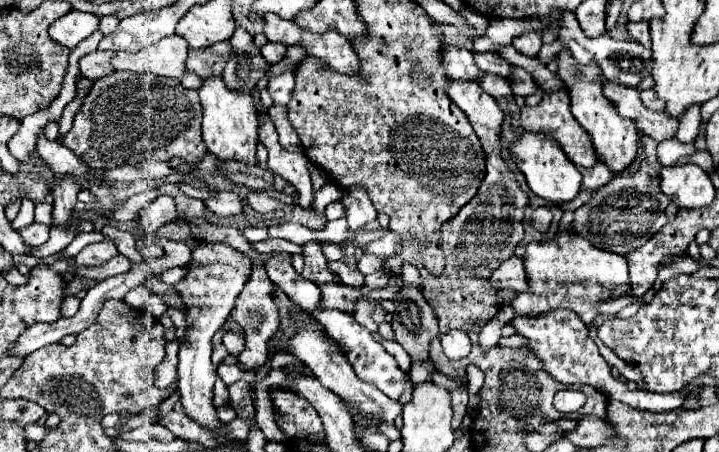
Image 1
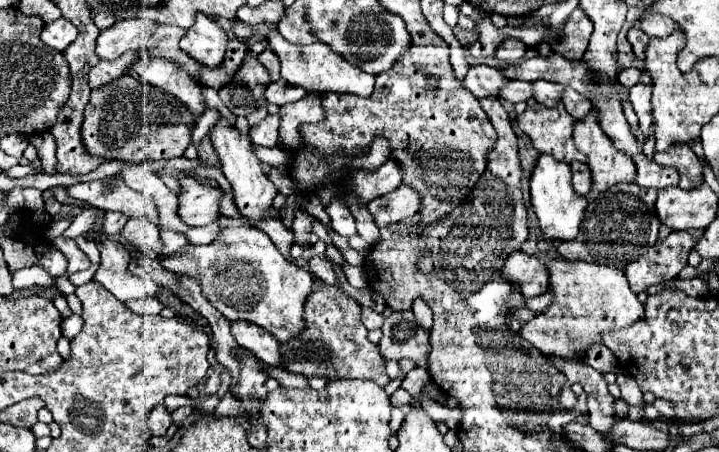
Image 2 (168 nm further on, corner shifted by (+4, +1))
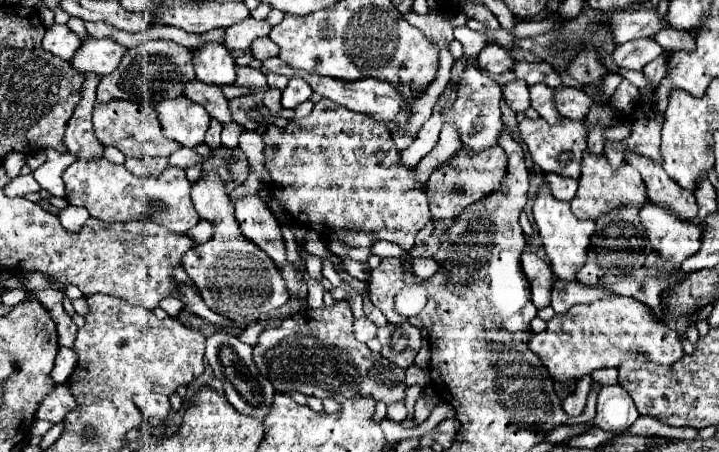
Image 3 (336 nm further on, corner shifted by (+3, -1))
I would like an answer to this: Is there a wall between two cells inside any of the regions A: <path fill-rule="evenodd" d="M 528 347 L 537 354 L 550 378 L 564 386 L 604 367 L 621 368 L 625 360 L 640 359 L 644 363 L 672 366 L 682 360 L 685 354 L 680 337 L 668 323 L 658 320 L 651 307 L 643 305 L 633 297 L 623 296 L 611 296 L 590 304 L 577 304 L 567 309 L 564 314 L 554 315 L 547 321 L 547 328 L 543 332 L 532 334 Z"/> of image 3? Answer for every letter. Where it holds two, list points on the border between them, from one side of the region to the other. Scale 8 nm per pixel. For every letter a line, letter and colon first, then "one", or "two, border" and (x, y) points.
A: one

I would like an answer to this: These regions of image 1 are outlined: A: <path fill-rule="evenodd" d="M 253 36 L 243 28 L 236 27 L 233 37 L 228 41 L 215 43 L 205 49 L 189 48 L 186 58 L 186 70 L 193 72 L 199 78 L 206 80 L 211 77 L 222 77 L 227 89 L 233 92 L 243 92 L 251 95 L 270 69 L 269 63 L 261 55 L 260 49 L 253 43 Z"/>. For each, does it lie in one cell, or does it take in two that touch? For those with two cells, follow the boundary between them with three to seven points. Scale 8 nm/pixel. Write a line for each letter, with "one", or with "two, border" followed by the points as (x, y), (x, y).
A: two, border (228, 41), (230, 52), (221, 72), (222, 76)

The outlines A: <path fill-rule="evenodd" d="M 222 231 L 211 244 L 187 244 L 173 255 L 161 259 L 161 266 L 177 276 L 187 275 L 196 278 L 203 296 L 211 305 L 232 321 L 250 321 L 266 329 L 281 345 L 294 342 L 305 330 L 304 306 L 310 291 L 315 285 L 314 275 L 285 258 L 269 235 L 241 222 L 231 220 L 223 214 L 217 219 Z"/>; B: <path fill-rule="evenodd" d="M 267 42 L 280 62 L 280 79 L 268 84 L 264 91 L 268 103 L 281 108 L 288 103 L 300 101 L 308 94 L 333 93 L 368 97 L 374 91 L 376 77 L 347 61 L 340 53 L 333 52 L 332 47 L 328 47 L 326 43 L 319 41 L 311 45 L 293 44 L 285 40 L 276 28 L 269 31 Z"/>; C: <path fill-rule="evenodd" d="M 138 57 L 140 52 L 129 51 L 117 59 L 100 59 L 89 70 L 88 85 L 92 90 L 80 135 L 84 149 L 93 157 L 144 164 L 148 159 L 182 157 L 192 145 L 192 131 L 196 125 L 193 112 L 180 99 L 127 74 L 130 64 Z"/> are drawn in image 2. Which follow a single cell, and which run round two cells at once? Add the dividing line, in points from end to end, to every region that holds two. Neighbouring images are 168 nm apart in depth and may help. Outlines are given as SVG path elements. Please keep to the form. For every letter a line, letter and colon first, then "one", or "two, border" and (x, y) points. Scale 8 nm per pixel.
A: one
B: two, border (280, 77), (290, 84), (301, 86), (308, 93)
C: two, border (126, 74), (118, 76), (92, 90)

